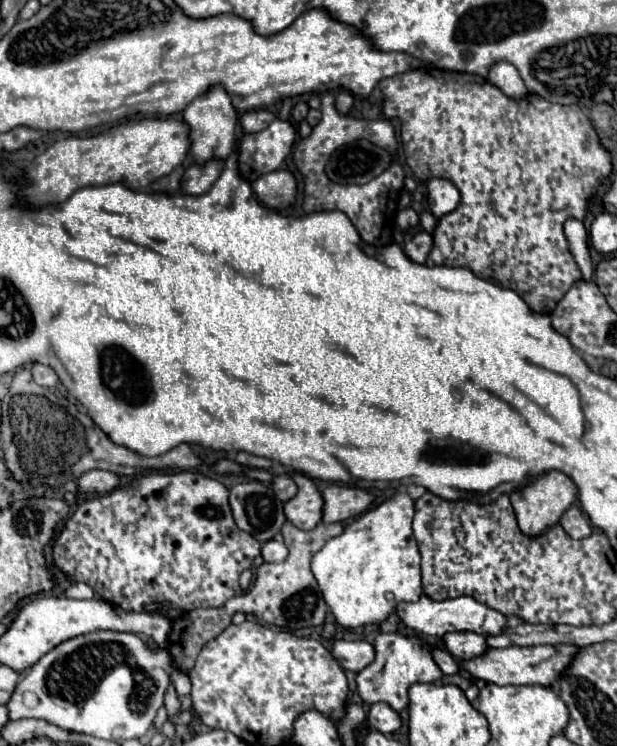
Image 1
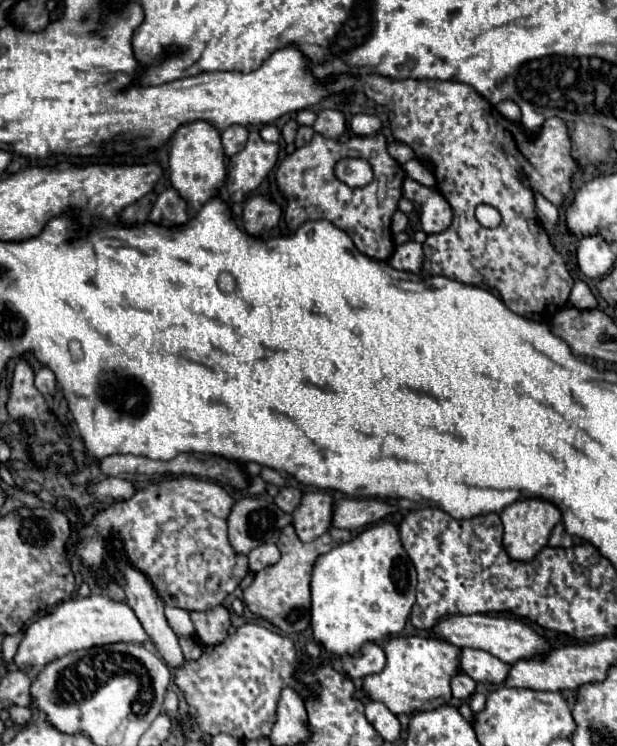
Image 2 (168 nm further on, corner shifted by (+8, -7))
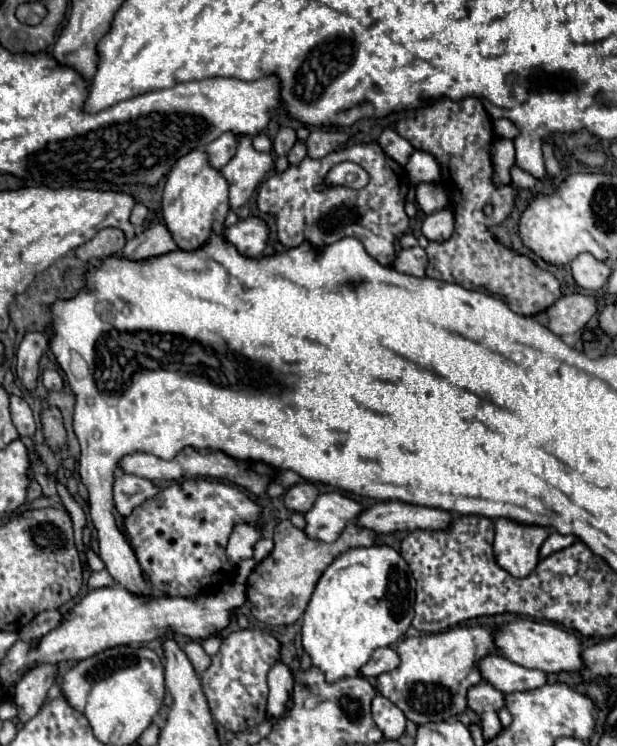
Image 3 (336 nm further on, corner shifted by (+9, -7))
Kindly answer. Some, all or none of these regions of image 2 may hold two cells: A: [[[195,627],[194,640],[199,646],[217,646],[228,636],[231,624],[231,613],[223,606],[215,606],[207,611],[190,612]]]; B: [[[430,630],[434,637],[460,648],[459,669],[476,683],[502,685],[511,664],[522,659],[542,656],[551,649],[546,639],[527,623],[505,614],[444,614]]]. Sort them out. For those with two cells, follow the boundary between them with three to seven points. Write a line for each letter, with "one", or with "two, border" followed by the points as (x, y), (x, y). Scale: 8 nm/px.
A: one
B: two, border (460, 649), (462, 647), (484, 649), (509, 665)

